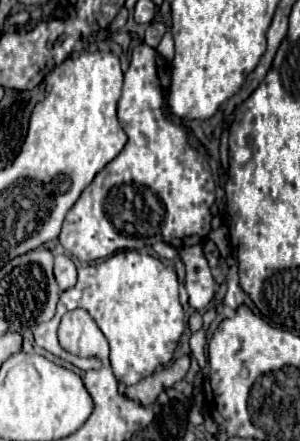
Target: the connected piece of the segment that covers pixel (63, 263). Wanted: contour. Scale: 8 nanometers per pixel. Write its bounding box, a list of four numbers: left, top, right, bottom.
[54,255,76,291]

